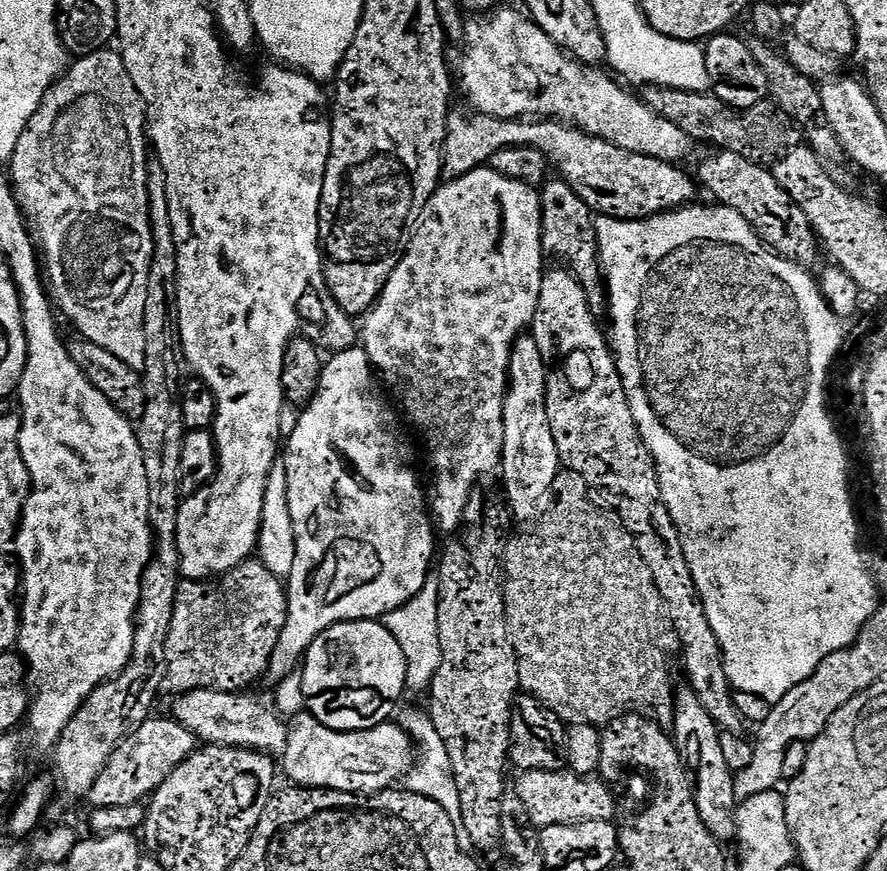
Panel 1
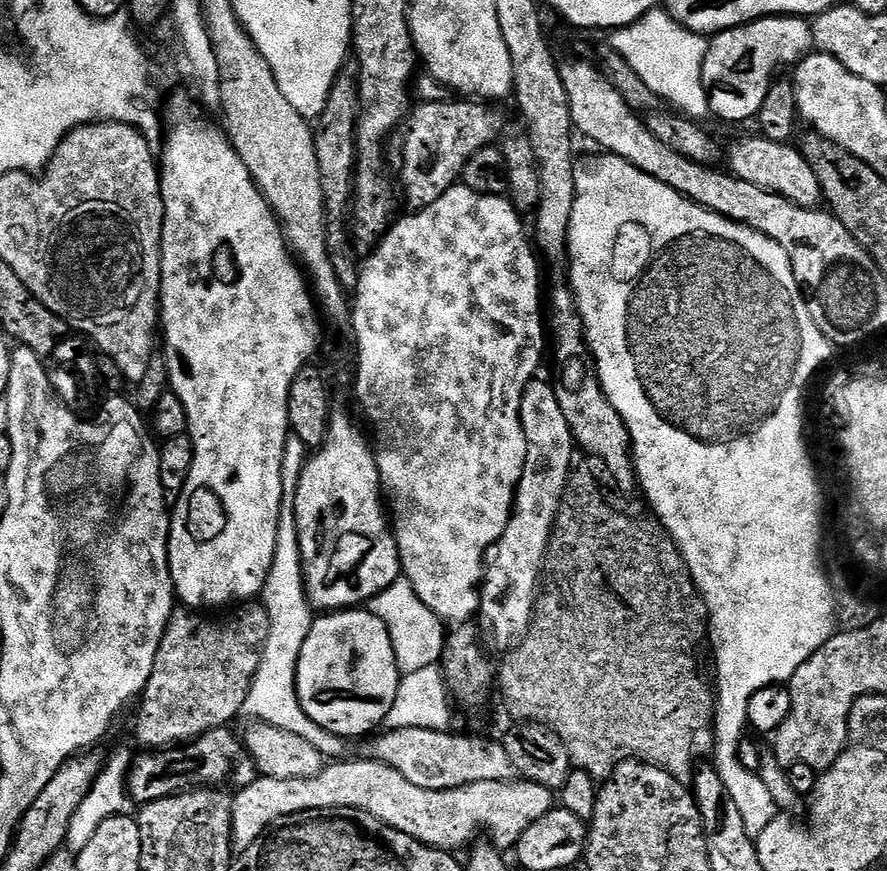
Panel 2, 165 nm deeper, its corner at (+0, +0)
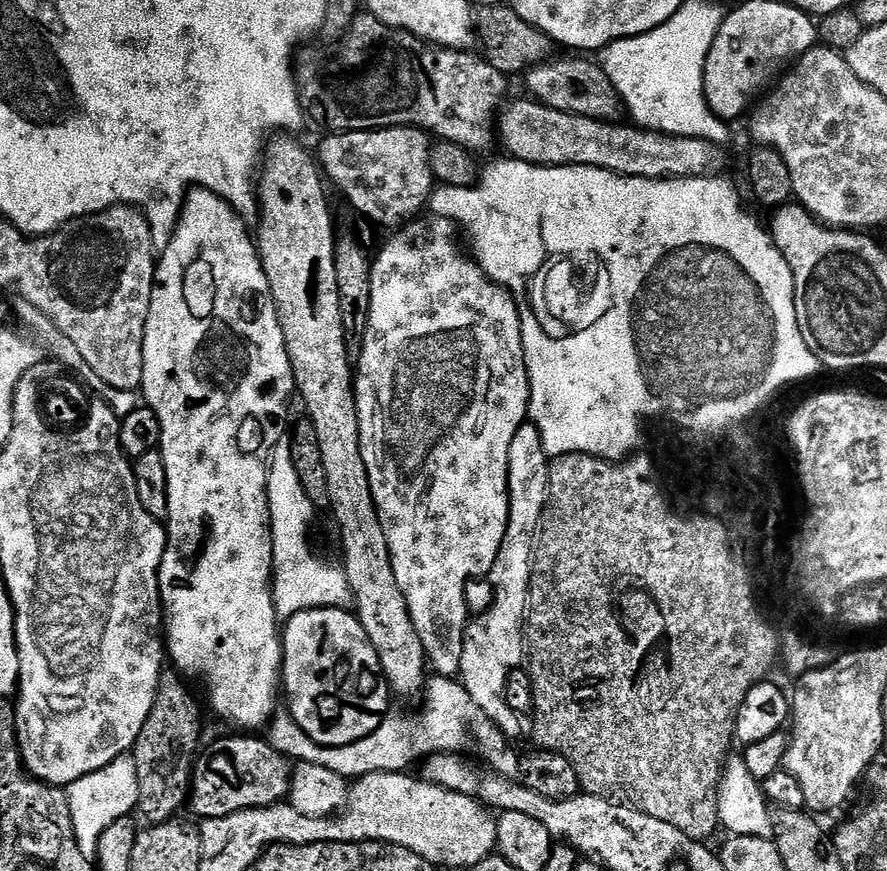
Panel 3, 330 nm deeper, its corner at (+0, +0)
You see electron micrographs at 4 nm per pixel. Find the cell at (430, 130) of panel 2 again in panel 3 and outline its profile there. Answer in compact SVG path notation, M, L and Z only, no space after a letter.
M376 128L372 132L333 132L325 137L320 156L318 152L323 175L336 183L337 190L366 219L403 225L426 208L434 191L434 177L430 170L433 141L424 129Z

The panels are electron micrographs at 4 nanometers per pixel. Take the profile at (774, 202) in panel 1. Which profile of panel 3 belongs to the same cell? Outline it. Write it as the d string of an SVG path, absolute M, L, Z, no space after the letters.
M553 58L528 69L527 95L547 108L562 110L566 114L578 114L586 118L605 120L608 123L619 123L624 116L624 107L616 87L612 85L610 78L595 59L580 59L584 60Z

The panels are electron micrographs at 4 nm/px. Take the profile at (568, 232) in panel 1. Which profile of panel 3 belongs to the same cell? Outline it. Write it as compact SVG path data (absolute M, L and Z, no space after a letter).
M371 14L356 15L346 35L340 37L338 47L340 49L325 60L316 60L312 48L301 47L295 53L296 93L311 123L313 120L321 124L329 133L372 132L376 128L401 126L422 128L433 137L462 146L473 154L488 152L492 143L497 143L498 111L506 100L509 77L494 70L483 55L472 50L437 48L414 34L386 26Z

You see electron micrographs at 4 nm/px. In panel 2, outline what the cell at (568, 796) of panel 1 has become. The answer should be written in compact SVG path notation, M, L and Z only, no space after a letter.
M359 759L329 763L310 778L260 776L250 782L250 786L239 789L230 809L233 849L248 848L273 826L302 812L357 808L359 812L370 814L386 826L432 848L457 850L475 834L476 828L485 828L492 835L491 843L501 850L507 850L519 842L520 835L531 824L538 822L538 818L542 818L554 806L553 789L523 778L515 782L476 781L460 788L426 790L411 785L398 770L382 761Z

